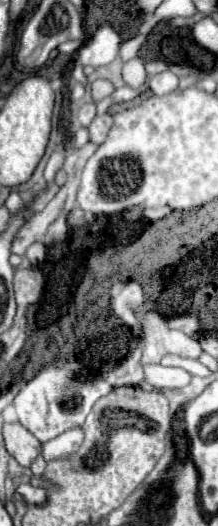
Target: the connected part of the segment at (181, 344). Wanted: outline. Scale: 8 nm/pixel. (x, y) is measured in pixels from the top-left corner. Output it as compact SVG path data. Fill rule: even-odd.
M143 313L141 317L143 325L143 341L145 341L145 353L143 363L159 363L165 355L179 355L187 359L199 359L201 357L201 345L187 337L181 331L171 331L165 327L165 321L157 313Z

